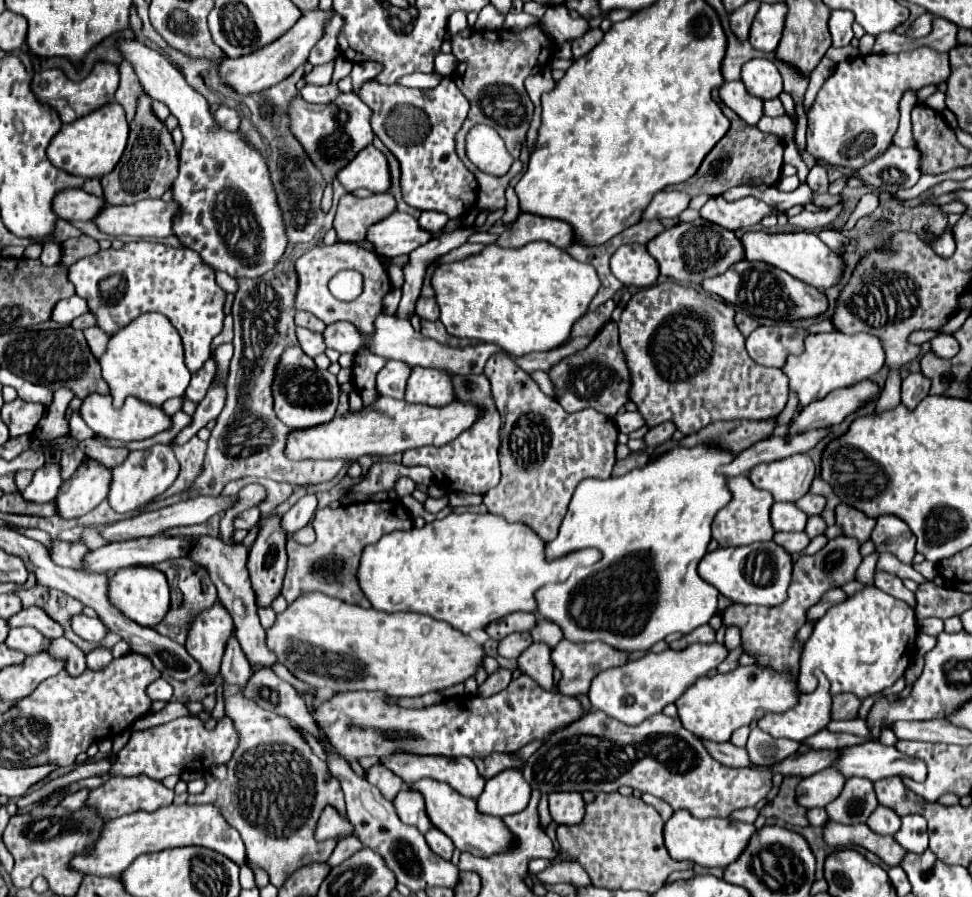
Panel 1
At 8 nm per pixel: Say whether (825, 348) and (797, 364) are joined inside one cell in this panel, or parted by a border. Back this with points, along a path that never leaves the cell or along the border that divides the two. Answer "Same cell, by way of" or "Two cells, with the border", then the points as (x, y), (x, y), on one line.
Same cell, by way of (812, 362)

